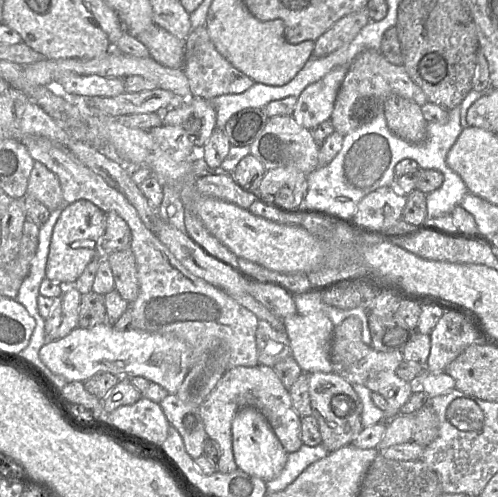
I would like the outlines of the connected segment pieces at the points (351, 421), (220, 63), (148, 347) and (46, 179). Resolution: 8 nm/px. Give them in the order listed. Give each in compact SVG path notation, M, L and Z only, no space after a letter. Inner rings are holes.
M336 373L309 374L309 397L313 417L321 435L321 444L329 451L351 445L362 431L362 402L350 382Z
M206 26L192 29L184 39L183 72L189 80L191 96L212 99L225 94L240 94L249 89L254 81L235 68L215 48Z
M105 322L90 329L77 327L67 336L47 340L39 351L41 361L67 382L84 382L97 372L109 372L119 378L140 376L176 394L190 367L189 346L182 340L137 329L118 331Z
M35 161L27 185L27 194L42 203L50 212L64 204L57 176L42 163Z

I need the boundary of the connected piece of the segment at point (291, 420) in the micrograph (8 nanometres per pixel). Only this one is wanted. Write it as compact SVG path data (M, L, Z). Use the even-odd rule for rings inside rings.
M264 365L237 366L224 373L209 396L199 406L208 437L219 445L219 459L216 463L218 472L230 473L237 470L232 449L231 423L235 413L247 406L256 408L264 415L288 454L296 452L303 444L301 417L293 408L289 392L274 369Z

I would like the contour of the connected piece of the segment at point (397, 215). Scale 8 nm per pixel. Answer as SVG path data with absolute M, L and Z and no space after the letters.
M393 186L381 187L366 195L358 203L353 218L358 224L387 230L402 218L406 200L407 198L405 196L399 195L394 191Z

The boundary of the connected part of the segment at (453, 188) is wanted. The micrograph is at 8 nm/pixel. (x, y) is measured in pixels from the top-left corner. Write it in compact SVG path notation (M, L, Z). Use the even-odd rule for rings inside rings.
M447 164L447 170L442 173L442 186L426 194L427 219L442 217L460 205L463 198L470 193L462 178Z

